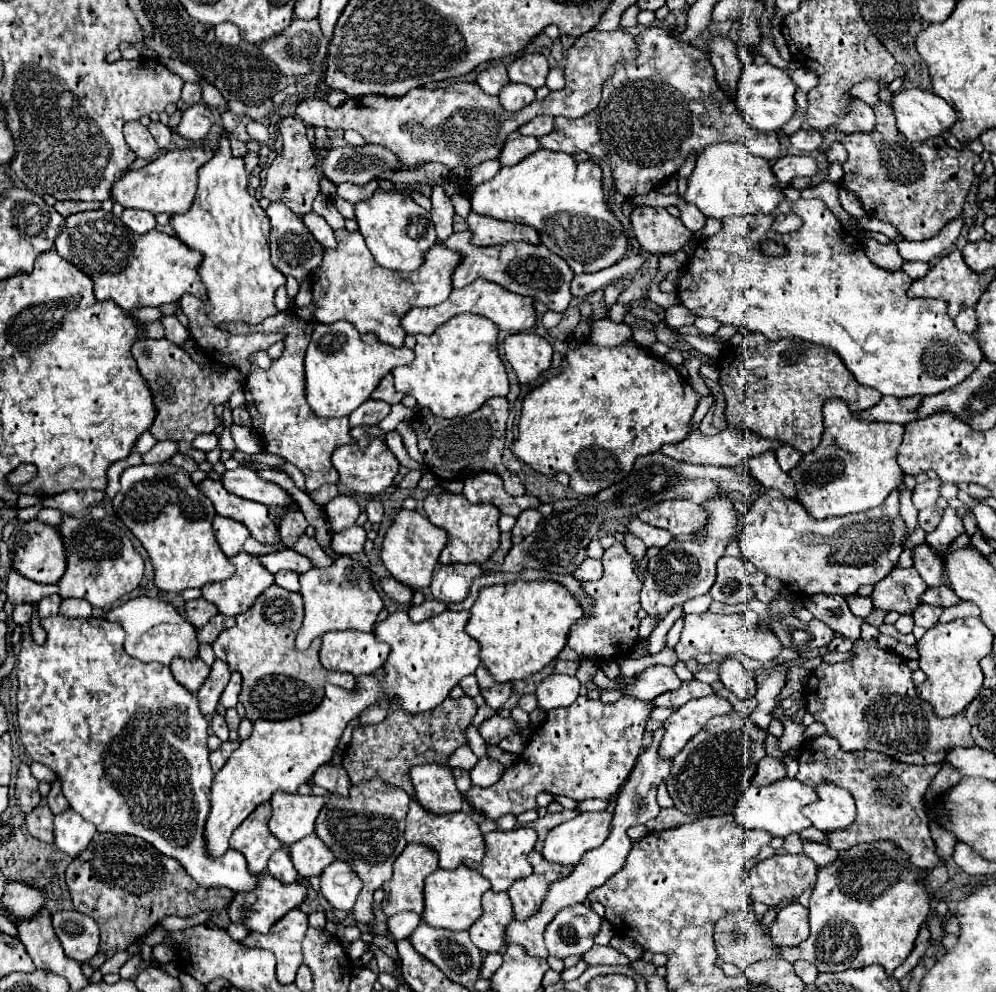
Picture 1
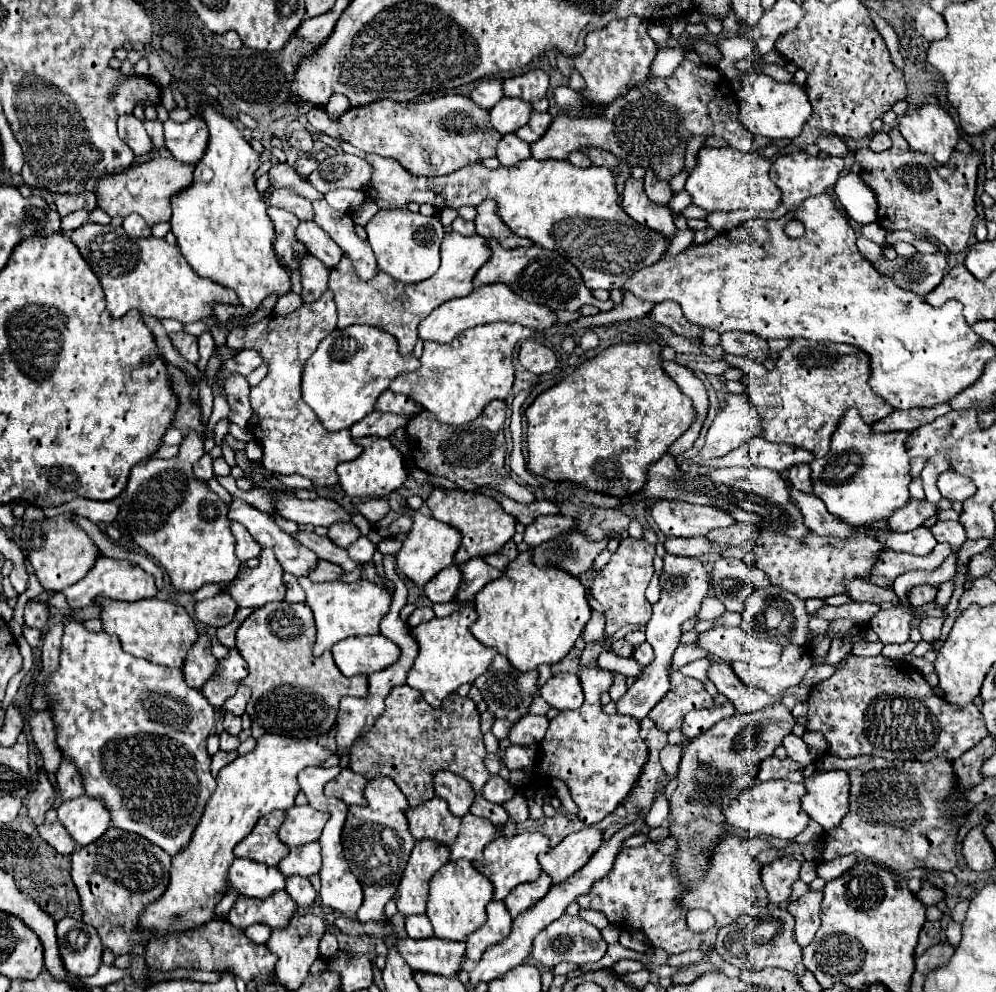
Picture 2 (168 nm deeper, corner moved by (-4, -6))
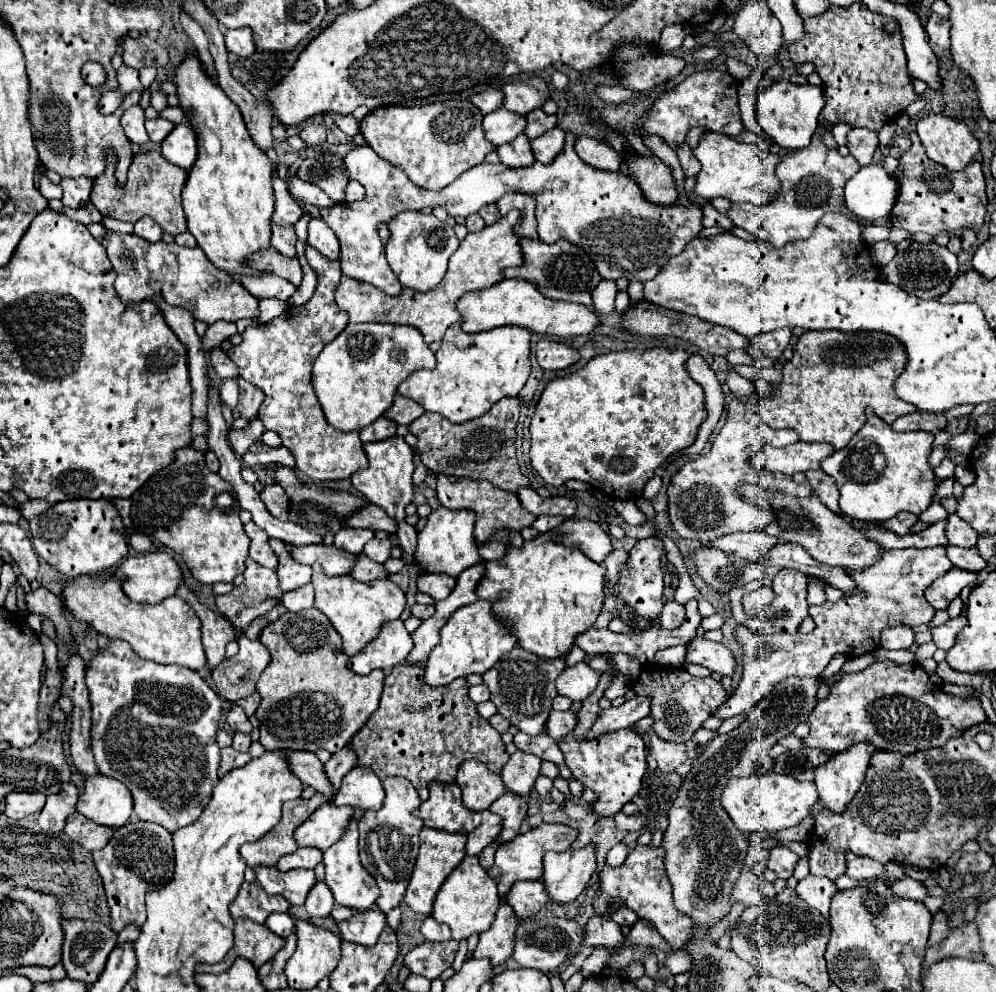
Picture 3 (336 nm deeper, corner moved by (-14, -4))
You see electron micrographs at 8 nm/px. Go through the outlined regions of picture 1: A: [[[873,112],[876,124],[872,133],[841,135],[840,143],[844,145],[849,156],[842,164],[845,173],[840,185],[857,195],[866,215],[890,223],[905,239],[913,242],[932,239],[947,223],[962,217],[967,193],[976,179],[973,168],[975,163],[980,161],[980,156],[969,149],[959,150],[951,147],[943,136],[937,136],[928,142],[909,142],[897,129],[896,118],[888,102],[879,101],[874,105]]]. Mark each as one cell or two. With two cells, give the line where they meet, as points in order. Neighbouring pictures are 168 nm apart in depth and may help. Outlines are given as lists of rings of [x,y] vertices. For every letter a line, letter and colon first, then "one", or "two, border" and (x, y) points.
A: one

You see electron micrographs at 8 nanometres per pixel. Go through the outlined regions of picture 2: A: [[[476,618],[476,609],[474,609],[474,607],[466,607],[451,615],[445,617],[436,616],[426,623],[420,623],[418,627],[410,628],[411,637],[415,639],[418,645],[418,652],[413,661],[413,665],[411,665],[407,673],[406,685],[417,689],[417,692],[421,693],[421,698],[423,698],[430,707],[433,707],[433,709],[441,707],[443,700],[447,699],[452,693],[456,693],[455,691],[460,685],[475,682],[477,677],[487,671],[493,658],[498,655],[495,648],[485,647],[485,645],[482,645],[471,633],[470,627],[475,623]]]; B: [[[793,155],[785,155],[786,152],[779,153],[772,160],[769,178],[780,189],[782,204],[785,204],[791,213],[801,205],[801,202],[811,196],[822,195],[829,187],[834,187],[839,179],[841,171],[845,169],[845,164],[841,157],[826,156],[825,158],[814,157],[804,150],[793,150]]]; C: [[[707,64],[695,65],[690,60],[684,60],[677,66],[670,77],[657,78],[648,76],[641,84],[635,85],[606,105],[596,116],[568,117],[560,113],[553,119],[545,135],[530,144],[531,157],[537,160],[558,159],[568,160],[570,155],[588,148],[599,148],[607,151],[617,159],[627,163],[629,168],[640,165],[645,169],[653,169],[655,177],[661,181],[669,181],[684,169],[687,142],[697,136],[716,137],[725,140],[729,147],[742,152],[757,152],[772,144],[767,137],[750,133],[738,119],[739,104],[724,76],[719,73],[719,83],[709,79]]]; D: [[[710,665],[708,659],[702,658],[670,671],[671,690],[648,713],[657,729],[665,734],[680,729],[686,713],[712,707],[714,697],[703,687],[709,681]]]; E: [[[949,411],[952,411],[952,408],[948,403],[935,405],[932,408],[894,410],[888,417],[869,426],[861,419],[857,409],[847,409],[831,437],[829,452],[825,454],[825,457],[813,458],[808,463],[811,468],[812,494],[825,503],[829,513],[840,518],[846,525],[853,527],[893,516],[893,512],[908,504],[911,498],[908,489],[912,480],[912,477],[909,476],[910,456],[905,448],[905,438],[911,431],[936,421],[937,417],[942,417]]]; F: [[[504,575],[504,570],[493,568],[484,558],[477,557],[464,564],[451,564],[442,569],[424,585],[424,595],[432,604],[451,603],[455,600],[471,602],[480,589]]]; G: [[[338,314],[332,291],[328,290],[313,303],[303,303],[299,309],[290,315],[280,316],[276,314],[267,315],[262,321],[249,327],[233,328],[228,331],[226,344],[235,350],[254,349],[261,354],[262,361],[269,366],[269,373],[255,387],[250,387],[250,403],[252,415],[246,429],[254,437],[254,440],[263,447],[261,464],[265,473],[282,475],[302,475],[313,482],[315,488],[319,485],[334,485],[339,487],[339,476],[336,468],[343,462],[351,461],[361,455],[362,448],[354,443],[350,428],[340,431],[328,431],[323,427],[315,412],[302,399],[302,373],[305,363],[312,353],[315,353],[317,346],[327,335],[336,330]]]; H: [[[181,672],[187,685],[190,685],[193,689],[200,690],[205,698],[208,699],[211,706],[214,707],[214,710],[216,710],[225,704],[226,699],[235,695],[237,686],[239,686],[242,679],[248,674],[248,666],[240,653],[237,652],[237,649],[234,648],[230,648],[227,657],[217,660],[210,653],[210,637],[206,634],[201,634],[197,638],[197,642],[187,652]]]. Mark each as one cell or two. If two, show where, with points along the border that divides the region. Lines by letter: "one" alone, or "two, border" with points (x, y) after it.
A: one
B: one
C: one
D: two, border (678, 670), (699, 679), (702, 683)
E: two, border (870, 427), (877, 432), (903, 430), (907, 434)
F: two, border (458, 565), (462, 581), (456, 592), (456, 599)
G: one
H: two, border (218, 660), (214, 672), (200, 689)

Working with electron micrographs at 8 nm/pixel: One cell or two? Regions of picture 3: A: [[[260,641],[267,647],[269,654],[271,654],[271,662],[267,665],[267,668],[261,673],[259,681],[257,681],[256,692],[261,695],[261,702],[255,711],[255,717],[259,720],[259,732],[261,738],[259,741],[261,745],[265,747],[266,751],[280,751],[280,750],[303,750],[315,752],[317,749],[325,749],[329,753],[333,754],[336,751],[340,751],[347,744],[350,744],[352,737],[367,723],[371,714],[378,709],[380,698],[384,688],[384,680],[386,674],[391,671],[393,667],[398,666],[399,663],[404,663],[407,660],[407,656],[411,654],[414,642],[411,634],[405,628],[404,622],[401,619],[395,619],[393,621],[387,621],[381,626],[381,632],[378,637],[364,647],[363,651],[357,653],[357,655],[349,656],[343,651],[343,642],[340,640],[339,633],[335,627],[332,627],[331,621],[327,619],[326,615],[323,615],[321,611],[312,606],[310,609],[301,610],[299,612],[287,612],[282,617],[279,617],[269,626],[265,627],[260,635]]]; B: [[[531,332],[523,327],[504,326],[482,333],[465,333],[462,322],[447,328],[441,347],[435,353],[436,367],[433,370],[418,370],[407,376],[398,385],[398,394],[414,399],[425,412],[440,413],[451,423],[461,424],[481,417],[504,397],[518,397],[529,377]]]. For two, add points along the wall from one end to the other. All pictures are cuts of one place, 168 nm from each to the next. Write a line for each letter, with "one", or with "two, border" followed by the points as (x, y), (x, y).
A: two, border (350, 656), (347, 665), (354, 672), (364, 675), (374, 669), (381, 669), (385, 674)
B: one

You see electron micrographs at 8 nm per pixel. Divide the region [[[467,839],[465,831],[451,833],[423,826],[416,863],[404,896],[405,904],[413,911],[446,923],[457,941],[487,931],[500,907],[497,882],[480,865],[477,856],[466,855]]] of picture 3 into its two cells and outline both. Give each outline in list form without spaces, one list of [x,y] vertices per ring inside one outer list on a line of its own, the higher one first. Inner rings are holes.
[[[423,826],[419,835],[419,850],[411,879],[405,890],[404,902],[413,911],[431,916],[433,903],[439,888],[449,874],[463,861],[466,856],[467,835],[465,831],[456,833],[445,832],[439,829]]]
[[[466,855],[445,879],[433,903],[431,916],[439,923],[446,923],[451,928],[452,938],[457,941],[466,939],[473,933],[480,934],[487,931],[500,907],[497,882],[479,862],[477,856]]]

